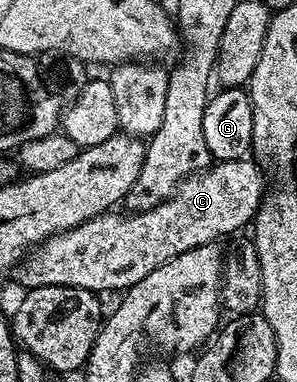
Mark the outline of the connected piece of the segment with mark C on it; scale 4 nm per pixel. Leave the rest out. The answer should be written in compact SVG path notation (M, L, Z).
M247 157L244 159L223 159L215 162L213 165L206 168L205 171L199 171L196 175L190 175L178 188L174 191L171 198L164 200L160 205L156 205L147 211L136 211L133 213L121 213L111 209L105 215L97 215L88 221L84 221L80 225L76 225L70 231L59 231L58 234L46 239L43 243L38 244L37 248L31 250L26 258L18 264L16 268L16 276L23 283L23 288L29 289L32 287L79 287L80 289L88 289L95 293L103 293L102 291L118 291L117 293L125 292L127 287L136 285L136 281L144 281L144 277L148 277L148 273L152 273L152 269L156 269L160 265L164 265L164 261L168 261L172 257L176 257L180 253L188 253L188 249L196 249L200 245L208 245L209 243L218 243L222 241L225 235L233 236L235 233L241 232L241 227L253 220L255 213L258 211L259 205L262 204L262 196L267 190L267 176L264 174L263 168L259 166L253 158Z

